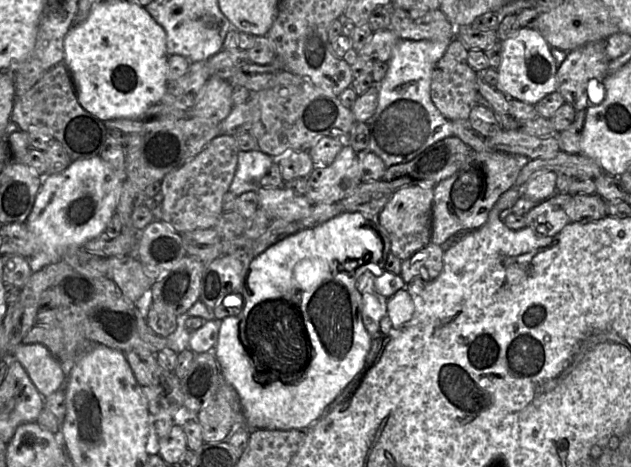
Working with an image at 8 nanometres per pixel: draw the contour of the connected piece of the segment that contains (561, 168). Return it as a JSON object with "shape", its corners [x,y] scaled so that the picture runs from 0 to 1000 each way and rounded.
{"shape":[[[887,323],[881,336],[873,340],[851,338],[837,345],[824,366],[815,398],[827,398],[848,370],[873,366],[899,377],[932,377],[938,383],[957,370],[948,349],[933,336]]]}

